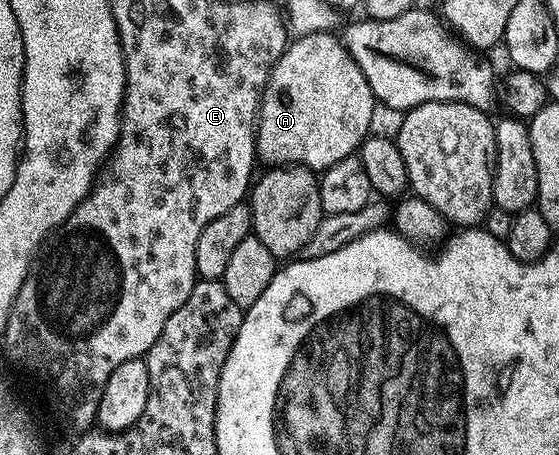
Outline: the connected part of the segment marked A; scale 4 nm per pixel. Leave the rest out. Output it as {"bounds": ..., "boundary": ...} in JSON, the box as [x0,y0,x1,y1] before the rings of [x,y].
{"bounds":[256,33,378,173],"boundary":[[[317,33],[293,38],[272,67],[260,97],[256,132],[256,149],[259,158],[263,162],[265,159],[265,164],[299,165],[323,173],[338,161],[349,158],[373,130],[372,114],[378,108],[378,100],[362,69],[358,69],[352,59],[352,54],[345,49],[339,38],[334,39],[332,36],[330,33]]]}

